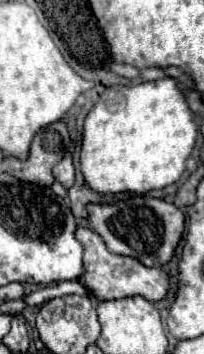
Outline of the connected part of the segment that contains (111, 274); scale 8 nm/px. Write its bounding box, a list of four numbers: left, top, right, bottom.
[77,227,169,301]

